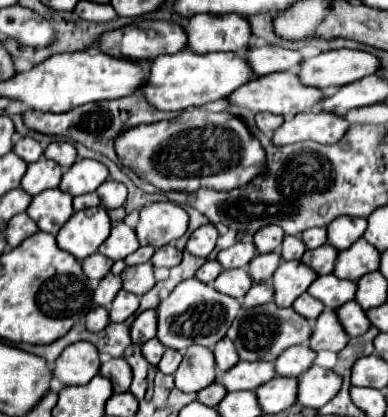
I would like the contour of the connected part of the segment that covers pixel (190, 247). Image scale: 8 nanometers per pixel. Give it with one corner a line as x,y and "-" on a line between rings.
204,224
204,226
200,226
198,230
192,232
192,236
190,236
188,242
186,242
186,250
188,250
190,254
194,254
194,256
206,258
206,256
214,250
216,238
218,238
216,228
214,228
212,224

